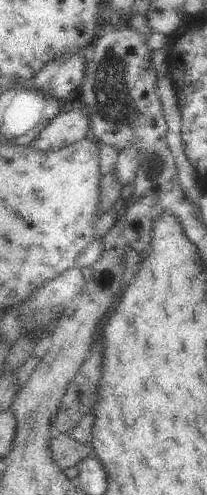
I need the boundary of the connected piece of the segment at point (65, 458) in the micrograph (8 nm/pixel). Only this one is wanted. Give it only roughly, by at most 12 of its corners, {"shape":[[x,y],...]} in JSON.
{"shape":[[53,432],[52,456],[62,471],[96,455],[72,434]]}

